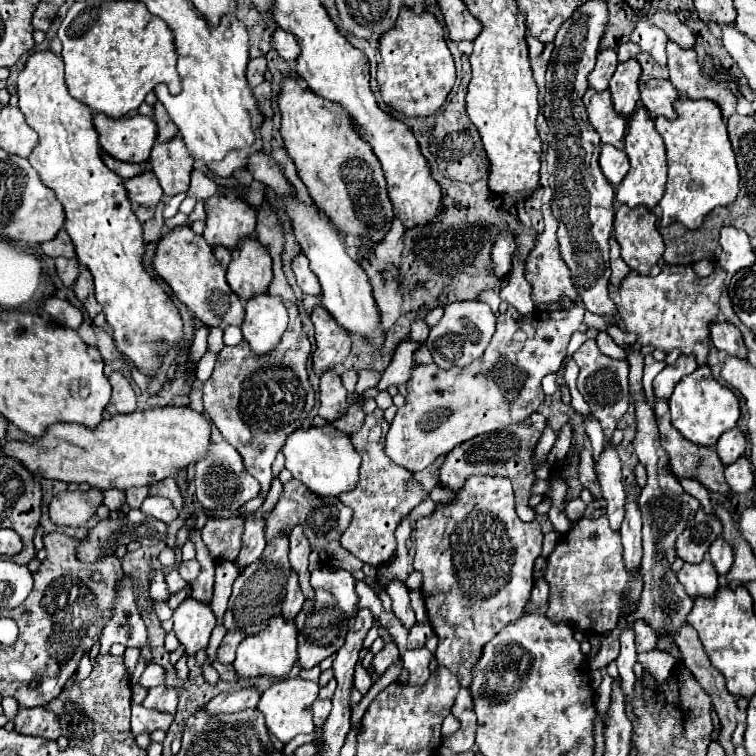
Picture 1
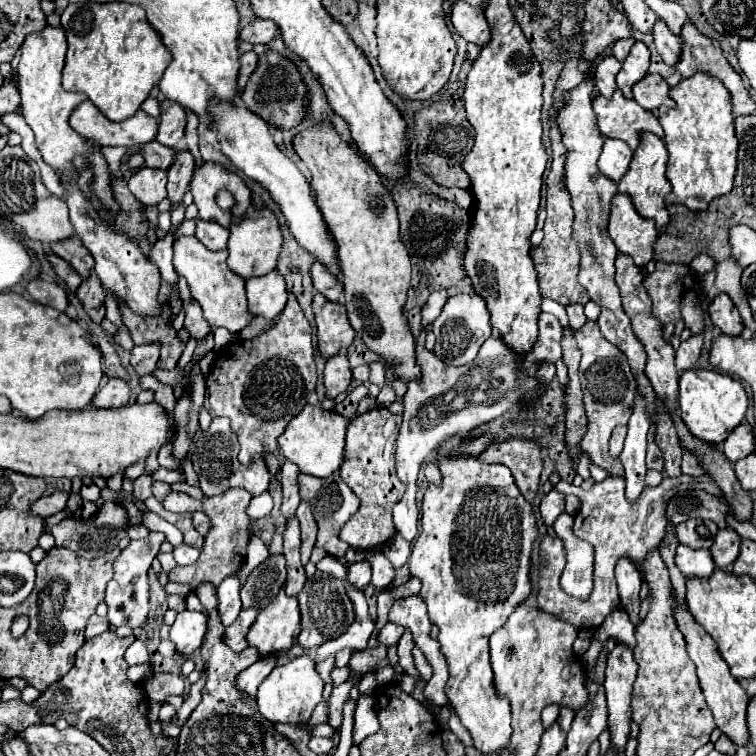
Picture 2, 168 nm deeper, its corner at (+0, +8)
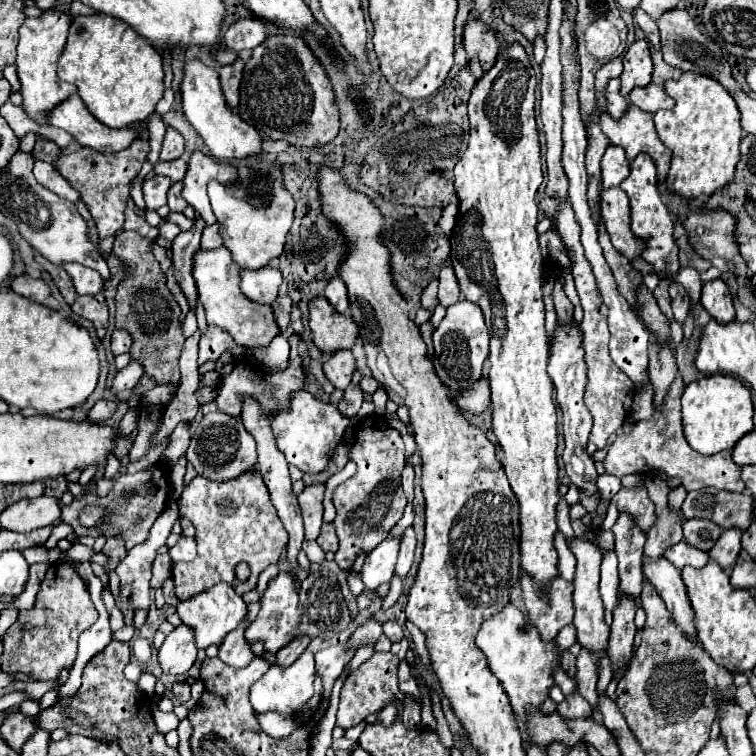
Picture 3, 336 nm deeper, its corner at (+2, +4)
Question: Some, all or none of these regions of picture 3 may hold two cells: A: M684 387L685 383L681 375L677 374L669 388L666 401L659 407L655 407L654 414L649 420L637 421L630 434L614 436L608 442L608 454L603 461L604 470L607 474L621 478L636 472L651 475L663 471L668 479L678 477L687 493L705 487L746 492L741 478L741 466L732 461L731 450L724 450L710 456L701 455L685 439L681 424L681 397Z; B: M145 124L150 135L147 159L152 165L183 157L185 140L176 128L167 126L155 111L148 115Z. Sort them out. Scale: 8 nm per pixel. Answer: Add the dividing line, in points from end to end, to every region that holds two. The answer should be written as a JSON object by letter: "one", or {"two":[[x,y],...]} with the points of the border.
{"A":"one","B":{"two":[[167,126],[164,130],[159,150],[159,160]]}}

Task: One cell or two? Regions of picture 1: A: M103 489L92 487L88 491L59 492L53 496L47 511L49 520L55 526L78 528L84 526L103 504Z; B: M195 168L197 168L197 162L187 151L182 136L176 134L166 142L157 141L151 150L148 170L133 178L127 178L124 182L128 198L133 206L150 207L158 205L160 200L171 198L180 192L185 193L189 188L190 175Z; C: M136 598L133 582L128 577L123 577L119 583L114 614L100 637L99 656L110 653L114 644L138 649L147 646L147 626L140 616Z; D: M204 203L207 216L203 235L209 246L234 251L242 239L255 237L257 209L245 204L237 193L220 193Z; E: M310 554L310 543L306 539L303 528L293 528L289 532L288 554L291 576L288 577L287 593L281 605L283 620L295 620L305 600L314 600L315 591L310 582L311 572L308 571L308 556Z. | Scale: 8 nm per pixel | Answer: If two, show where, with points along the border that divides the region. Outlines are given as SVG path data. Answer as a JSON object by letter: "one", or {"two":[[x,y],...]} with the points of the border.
{"A":"one","B":{"two":[[148,170],[155,176],[164,198]]},"C":"one","D":"one","E":{"two":[[291,571],[297,577],[298,587],[307,598]]}}

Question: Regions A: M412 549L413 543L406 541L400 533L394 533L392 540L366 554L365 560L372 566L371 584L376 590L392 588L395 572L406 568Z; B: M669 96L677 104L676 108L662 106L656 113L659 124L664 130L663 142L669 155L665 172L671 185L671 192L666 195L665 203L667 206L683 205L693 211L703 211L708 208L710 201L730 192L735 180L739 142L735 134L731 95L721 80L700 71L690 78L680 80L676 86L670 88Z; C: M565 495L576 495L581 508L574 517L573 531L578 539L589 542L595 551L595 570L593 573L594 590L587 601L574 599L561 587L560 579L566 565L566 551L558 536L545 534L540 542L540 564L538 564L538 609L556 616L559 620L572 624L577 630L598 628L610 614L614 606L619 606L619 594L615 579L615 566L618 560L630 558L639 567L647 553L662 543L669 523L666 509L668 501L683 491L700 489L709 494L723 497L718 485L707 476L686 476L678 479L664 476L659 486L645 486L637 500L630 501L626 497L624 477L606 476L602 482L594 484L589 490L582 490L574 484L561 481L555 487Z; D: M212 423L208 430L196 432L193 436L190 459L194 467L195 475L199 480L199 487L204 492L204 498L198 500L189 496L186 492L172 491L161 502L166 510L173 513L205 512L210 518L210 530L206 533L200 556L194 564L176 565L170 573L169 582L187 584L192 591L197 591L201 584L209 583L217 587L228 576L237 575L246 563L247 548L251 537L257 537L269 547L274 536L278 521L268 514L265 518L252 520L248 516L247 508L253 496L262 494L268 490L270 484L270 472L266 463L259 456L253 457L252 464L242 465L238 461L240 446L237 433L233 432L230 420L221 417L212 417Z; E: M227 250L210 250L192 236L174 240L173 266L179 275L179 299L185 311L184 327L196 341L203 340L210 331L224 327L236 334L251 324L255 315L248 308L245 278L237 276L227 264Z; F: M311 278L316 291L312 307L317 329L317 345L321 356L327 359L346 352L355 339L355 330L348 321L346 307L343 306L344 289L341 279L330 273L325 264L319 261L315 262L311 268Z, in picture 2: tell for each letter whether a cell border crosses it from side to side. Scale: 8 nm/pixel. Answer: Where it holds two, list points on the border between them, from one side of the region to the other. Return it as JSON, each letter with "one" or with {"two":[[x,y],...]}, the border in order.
{"A":{"two":[[380,548],[379,550],[391,563],[395,571]]},"B":"one","C":"one","D":{"two":[[204,495],[213,496],[225,492],[232,487],[242,487],[253,495]]},"E":{"two":[[179,276],[181,275],[186,280],[191,295],[201,308],[204,319],[213,329]]},"F":{"two":[[316,292],[321,293],[331,301],[342,303]]}}

